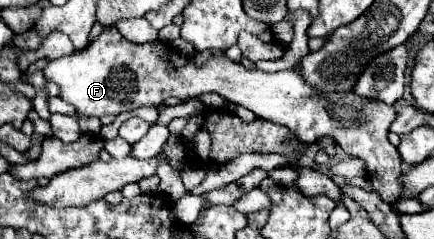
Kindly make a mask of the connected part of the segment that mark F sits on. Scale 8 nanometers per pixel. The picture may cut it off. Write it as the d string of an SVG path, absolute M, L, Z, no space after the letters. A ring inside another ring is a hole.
M108 27L86 49L82 49L74 55L50 61L44 69L44 75L48 81L52 81L60 87L60 97L66 103L72 103L76 107L78 115L90 115L90 117L118 115L122 111L150 107L150 105L158 107L158 105L162 105L162 101L166 97L198 97L202 93L218 93L226 101L254 111L256 117L260 117L260 119L268 119L268 121L286 125L304 143L314 143L316 139L320 139L324 135L334 135L334 139L344 149L344 153L358 157L366 163L370 183L372 183L374 191L382 197L382 201L394 203L396 199L400 199L402 187L398 183L398 175L402 173L402 169L400 169L402 159L400 159L396 147L388 141L388 129L390 129L390 123L394 121L392 105L374 103L374 101L358 97L356 93L318 97L316 91L310 85L306 85L306 81L294 69L276 71L276 73L264 73L260 69L246 69L244 65L230 61L224 53L212 53L210 59L198 67L198 65L194 65L192 57L180 55L166 41L150 41L150 43L136 45L136 43L126 41L118 33L116 27Z

